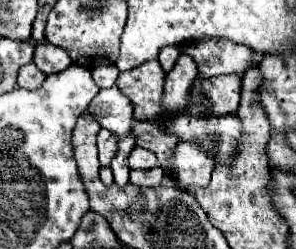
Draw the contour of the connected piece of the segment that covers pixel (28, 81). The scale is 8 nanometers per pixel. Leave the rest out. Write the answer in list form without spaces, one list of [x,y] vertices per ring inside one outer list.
[[[27,63],[19,69],[19,77],[17,77],[17,85],[23,89],[39,89],[43,85],[47,75],[43,75],[35,63]]]

